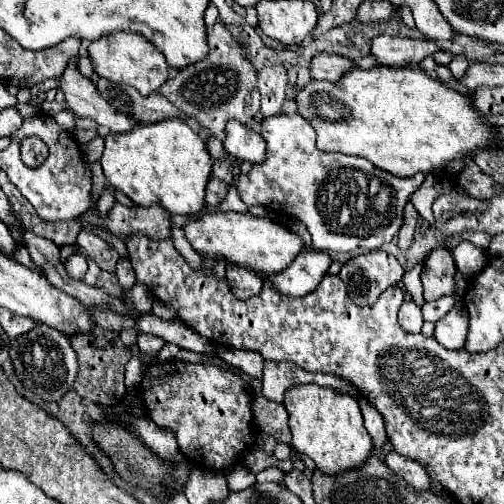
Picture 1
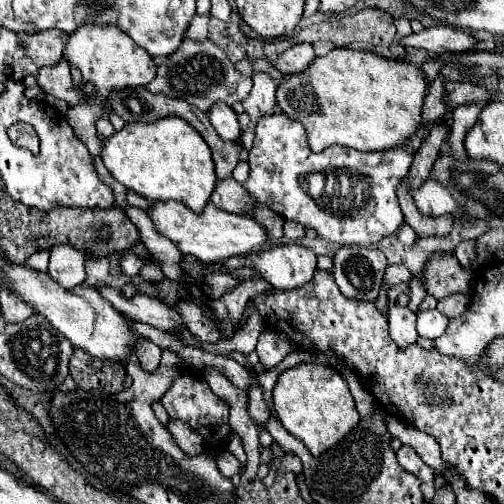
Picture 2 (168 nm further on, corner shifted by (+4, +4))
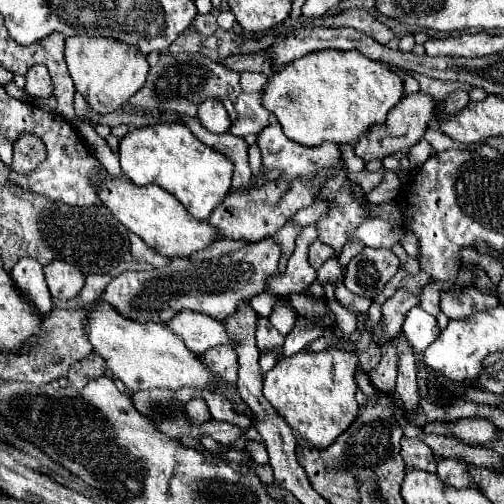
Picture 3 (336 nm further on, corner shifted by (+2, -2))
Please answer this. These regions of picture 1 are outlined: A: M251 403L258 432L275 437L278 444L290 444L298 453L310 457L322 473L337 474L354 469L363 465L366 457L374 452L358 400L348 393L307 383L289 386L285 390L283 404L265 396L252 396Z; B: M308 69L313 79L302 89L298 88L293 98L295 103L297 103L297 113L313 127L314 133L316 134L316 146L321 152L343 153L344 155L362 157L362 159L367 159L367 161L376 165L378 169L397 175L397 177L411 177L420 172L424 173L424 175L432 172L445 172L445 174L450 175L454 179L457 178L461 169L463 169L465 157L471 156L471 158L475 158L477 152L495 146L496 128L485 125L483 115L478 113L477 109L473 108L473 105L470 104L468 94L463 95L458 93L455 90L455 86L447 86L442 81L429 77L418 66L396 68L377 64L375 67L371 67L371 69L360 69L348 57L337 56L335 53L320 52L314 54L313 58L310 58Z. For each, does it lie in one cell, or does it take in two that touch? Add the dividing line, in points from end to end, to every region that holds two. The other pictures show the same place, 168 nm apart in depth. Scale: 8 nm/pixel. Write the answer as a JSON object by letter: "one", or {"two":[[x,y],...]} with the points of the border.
{"A":{"two":[[283,404],[287,414],[287,426],[291,435],[290,443]]},"B":{"two":[[356,66],[345,72],[335,82],[325,79],[313,79]]}}

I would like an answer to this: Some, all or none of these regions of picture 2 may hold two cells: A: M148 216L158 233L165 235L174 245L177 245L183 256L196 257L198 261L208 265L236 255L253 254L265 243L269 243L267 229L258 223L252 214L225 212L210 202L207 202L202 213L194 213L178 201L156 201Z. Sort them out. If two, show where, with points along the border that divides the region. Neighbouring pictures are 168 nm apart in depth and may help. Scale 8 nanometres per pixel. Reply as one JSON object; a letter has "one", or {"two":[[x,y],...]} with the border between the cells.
{"A":"one"}

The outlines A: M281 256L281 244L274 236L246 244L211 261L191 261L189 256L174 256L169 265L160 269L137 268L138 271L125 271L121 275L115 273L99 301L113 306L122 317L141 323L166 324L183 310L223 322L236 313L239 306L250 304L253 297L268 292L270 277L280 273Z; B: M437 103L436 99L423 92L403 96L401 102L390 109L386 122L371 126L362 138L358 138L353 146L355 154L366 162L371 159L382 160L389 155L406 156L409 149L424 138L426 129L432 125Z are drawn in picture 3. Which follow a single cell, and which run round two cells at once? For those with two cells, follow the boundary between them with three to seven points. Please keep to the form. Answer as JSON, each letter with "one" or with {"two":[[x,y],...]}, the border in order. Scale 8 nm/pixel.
{"A":"one","B":"one"}

